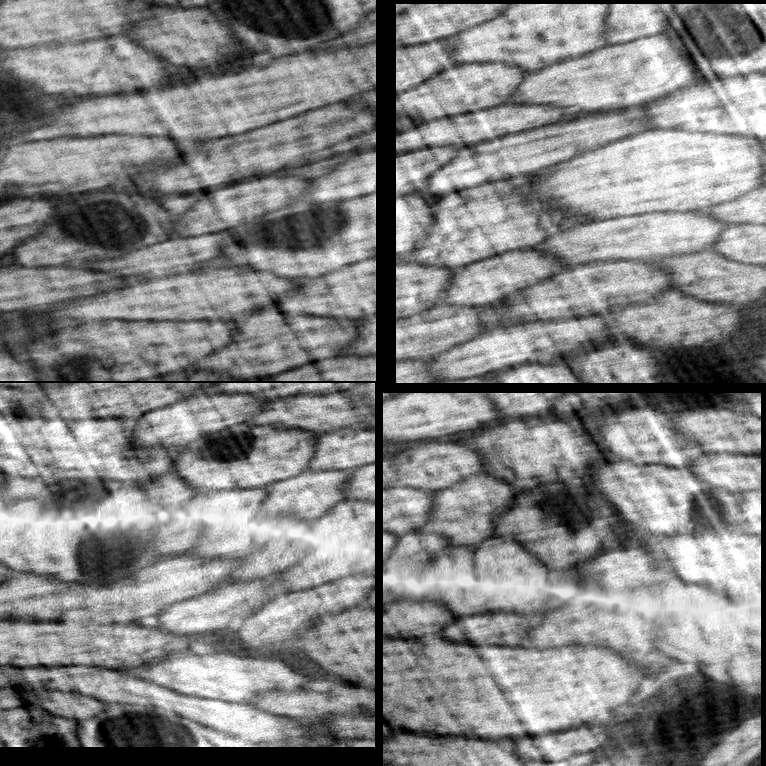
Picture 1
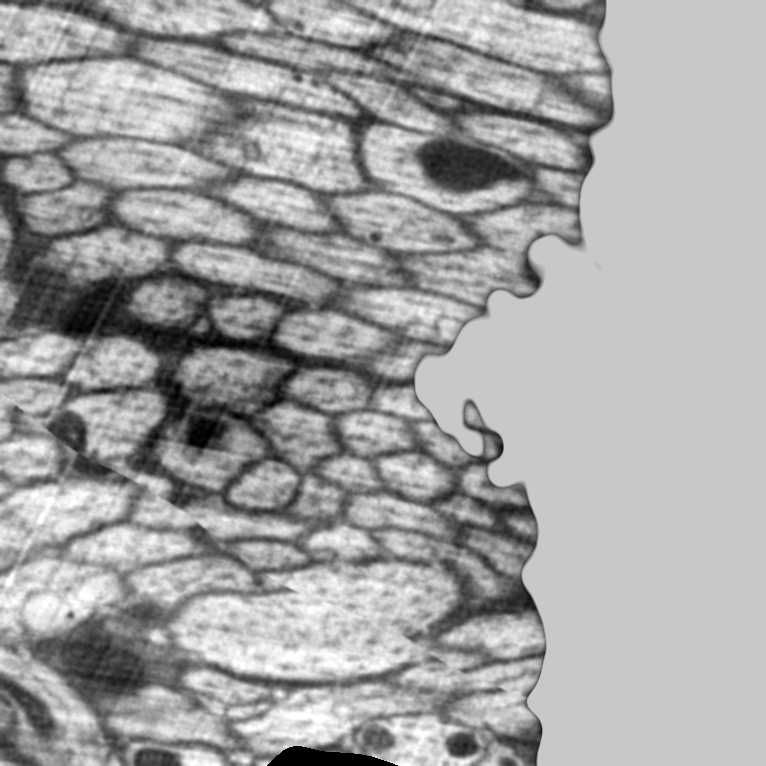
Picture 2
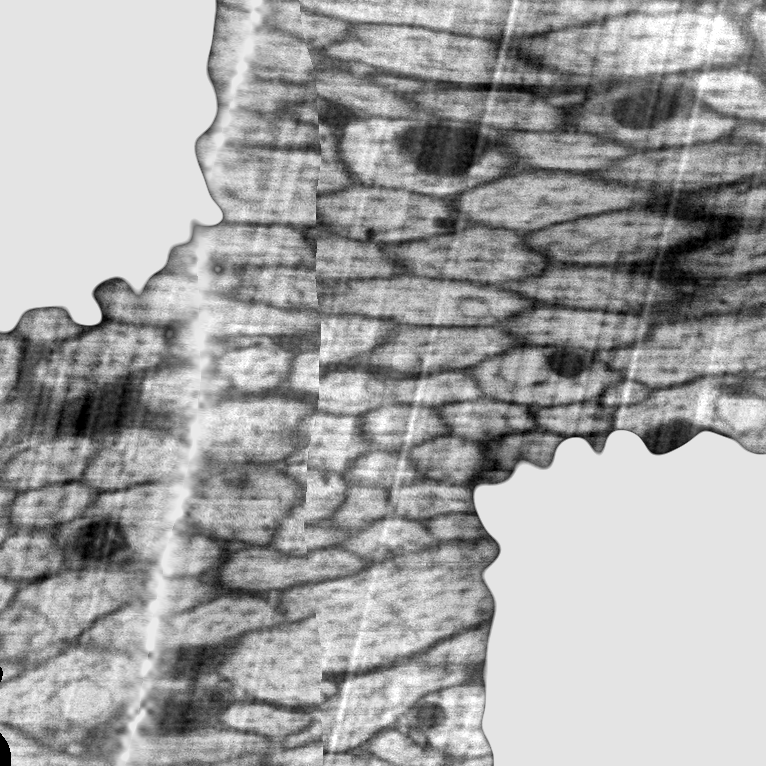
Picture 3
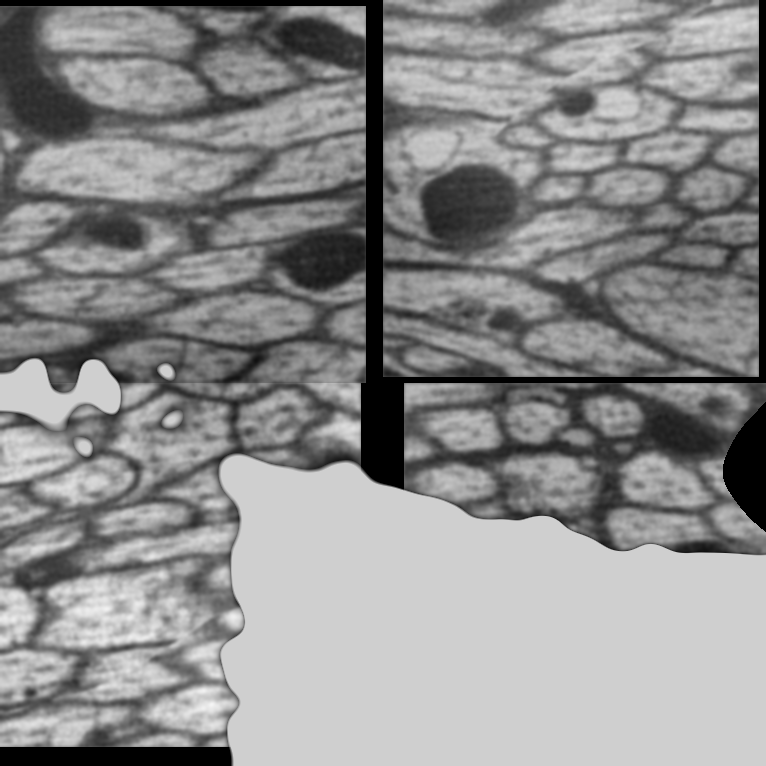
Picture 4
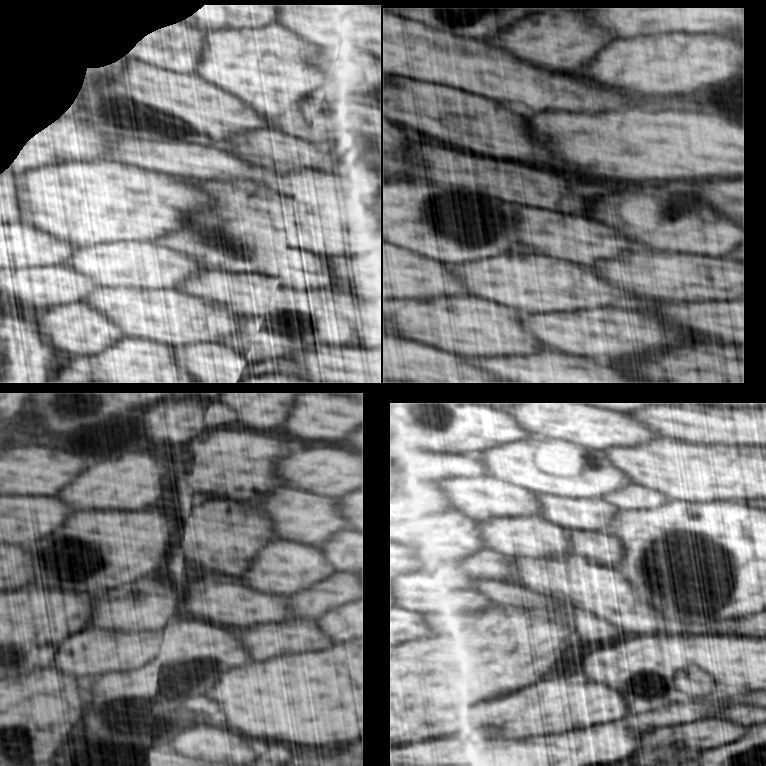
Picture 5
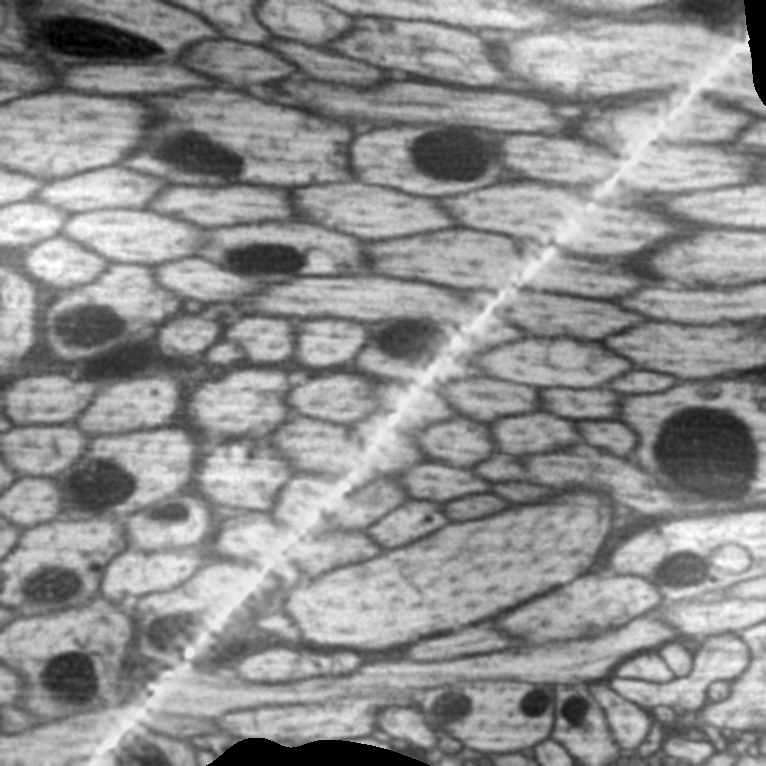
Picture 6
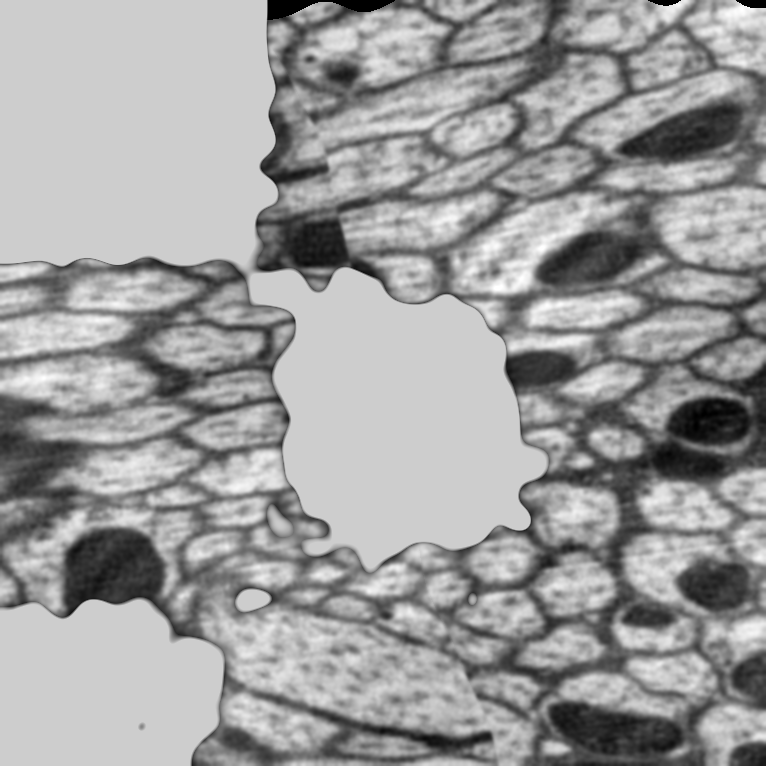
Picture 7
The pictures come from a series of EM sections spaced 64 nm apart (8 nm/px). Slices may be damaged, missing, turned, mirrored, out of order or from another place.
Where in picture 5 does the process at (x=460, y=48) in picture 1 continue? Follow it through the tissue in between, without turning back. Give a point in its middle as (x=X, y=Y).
(x=236, y=63)

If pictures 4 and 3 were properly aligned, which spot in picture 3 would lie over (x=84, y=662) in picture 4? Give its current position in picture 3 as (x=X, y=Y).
(x=292, y=236)

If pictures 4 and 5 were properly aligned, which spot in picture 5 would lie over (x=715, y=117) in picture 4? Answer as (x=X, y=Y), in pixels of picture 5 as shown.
(x=458, y=464)

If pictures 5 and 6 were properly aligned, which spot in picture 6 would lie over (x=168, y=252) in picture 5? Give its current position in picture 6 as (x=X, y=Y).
(x=149, y=172)

